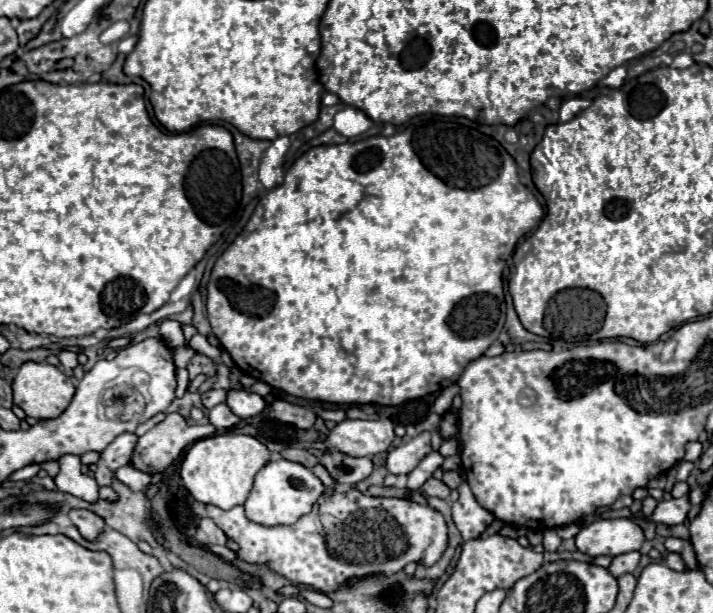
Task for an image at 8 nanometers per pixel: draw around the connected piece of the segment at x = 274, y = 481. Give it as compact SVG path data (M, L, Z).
M276 459L266 463L254 479L254 487L244 503L248 519L254 523L264 523L266 527L276 527L276 525L292 525L300 515L306 515L312 509L312 503L324 493L322 481L304 465L286 461L286 459Z

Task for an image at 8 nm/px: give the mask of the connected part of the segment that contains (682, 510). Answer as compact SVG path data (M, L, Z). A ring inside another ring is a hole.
M682 495L678 499L666 499L662 503L658 503L658 507L652 513L652 519L656 523L664 523L664 525L678 525L684 523L686 515L690 511L690 497Z

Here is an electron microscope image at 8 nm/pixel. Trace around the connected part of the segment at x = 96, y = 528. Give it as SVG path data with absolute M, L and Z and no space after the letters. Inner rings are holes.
M70 509L68 513L72 525L78 527L78 531L86 537L86 539L96 539L102 531L104 531L104 521L102 517L98 517L96 513L88 511L88 509Z

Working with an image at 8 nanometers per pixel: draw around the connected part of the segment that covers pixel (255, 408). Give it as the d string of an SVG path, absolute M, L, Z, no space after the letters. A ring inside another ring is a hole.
M230 391L228 399L226 399L228 407L232 409L234 415L248 419L248 417L256 417L266 409L266 401L256 395L256 393L248 393L248 391Z

